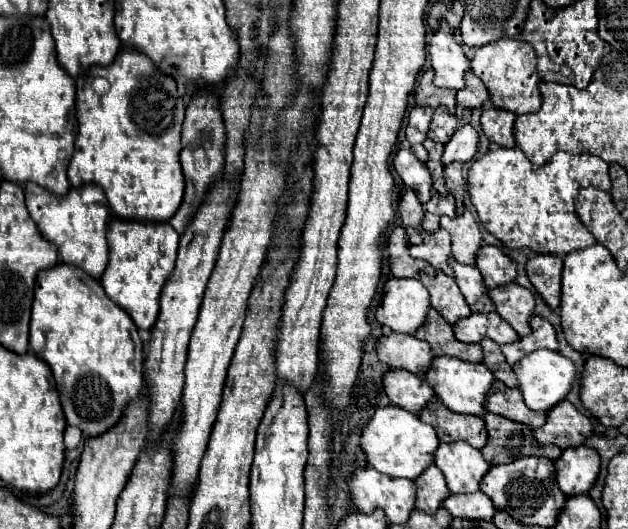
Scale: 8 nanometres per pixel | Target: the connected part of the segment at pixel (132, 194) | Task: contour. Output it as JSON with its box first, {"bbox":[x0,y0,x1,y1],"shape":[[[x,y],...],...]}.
{"bbox":[68,46,186,222],"shape":[[[122,46],[112,64],[90,66],[88,70],[78,74],[76,84],[78,84],[76,94],[78,136],[74,154],[68,164],[70,184],[74,188],[80,188],[90,182],[102,186],[104,194],[108,196],[110,208],[124,220],[142,220],[142,222],[170,220],[184,196],[184,174],[178,154],[182,150],[180,130],[186,106],[182,96],[178,94],[174,78],[160,72],[142,50]]]}

